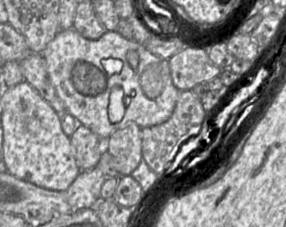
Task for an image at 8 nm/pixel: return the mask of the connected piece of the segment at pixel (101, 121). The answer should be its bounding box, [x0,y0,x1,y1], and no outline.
[41,28,179,143]

